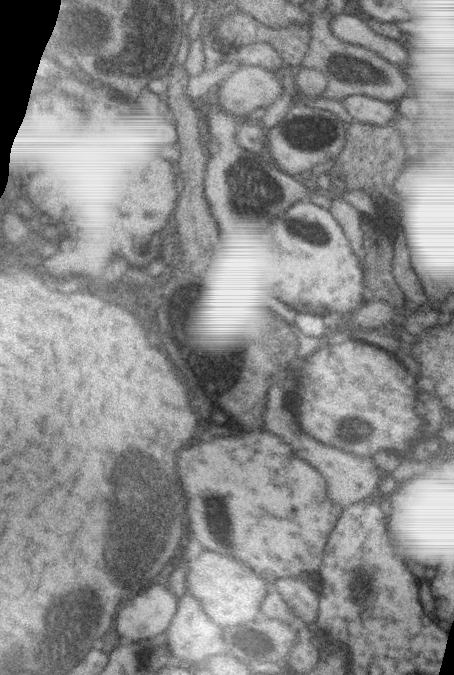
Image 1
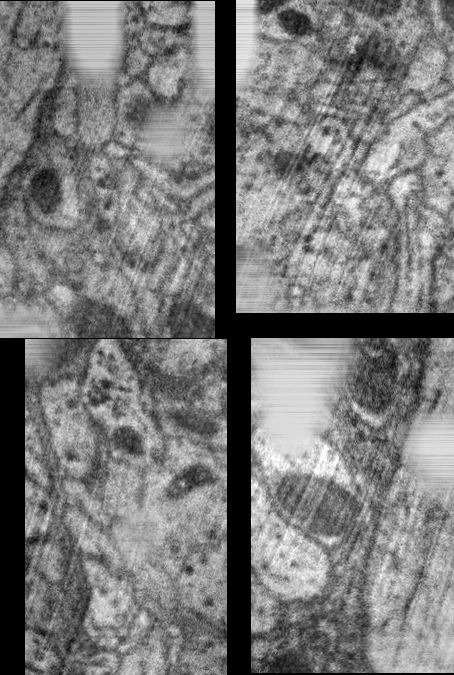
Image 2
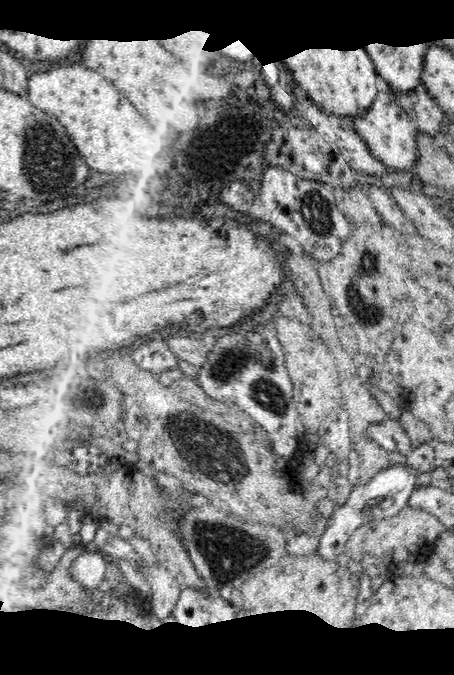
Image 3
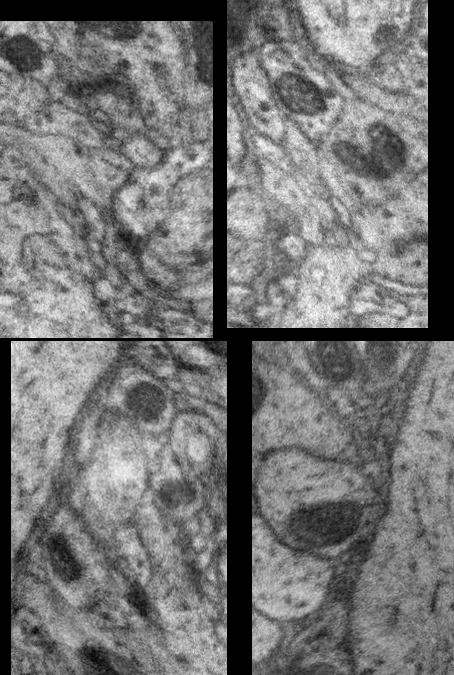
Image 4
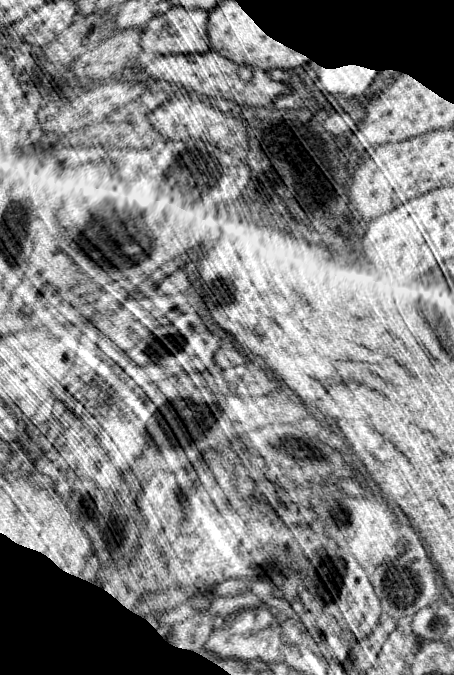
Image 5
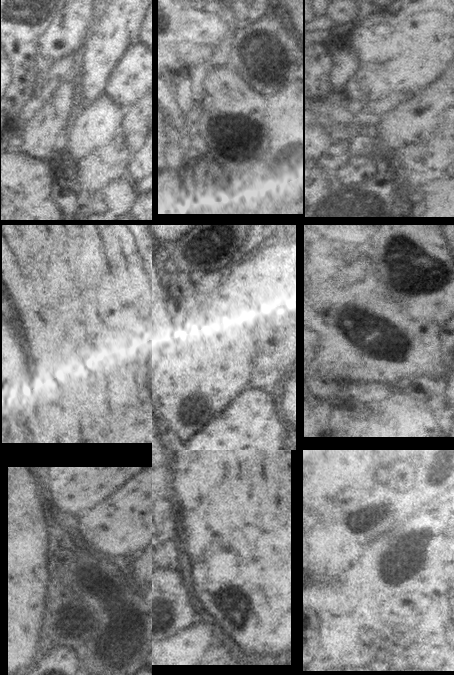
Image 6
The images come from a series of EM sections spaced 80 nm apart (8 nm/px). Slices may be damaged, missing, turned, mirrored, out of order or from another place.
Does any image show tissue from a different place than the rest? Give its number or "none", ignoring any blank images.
1

